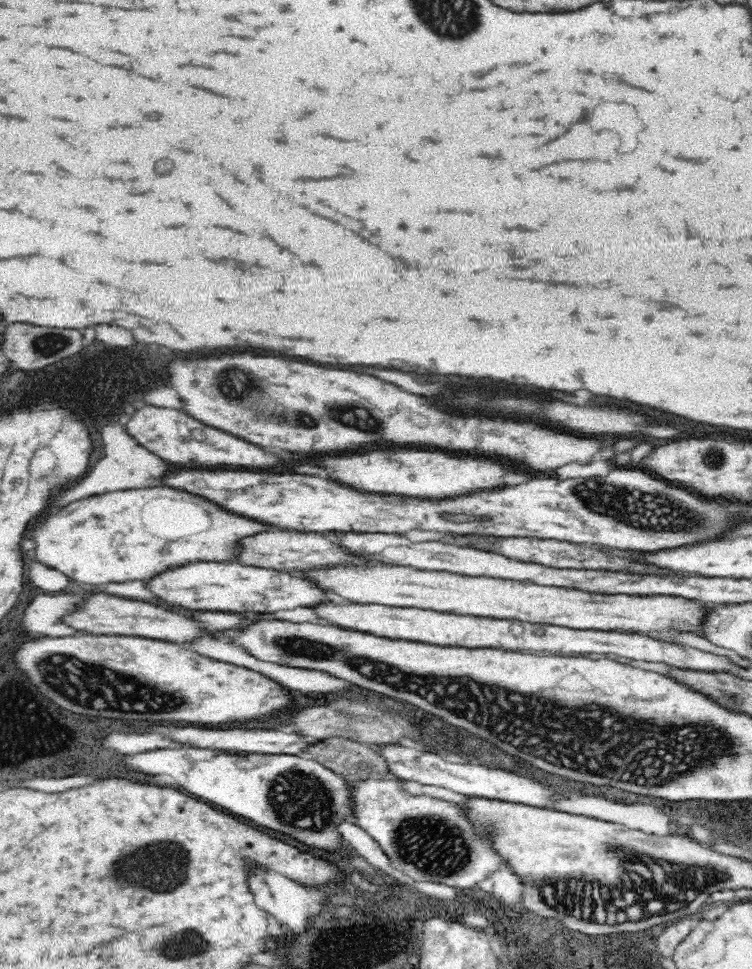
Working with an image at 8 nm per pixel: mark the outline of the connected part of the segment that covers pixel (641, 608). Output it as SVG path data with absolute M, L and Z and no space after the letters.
M382 563L320 565L305 569L283 569L283 572L305 580L330 599L356 604L382 604L398 608L419 608L491 619L516 619L524 622L548 622L550 625L576 629L620 631L634 634L666 634L674 638L706 638L706 626L713 604L676 594L609 595L532 582L496 579L486 576L462 576L448 572L430 572L414 567Z

